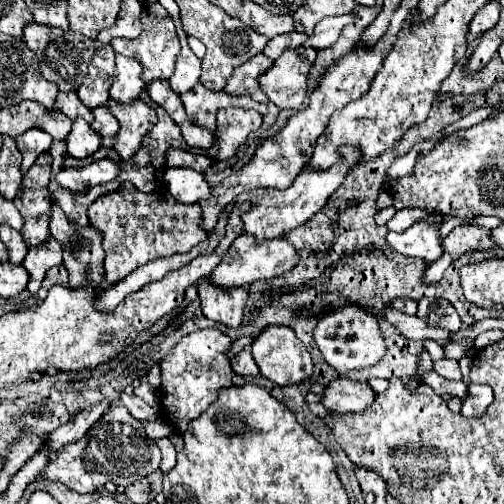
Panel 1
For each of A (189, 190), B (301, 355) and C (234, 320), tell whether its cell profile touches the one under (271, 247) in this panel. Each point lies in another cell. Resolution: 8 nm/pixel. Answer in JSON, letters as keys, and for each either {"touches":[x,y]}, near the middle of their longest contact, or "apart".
{"A":"apart","B":"apart","C":{"touches":[224,285]}}

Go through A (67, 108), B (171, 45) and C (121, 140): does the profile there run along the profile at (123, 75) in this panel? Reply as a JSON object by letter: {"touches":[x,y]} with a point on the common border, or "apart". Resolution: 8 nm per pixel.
{"A":"apart","B":{"touches":[138,61]},"C":{"touches":[123,101]}}

